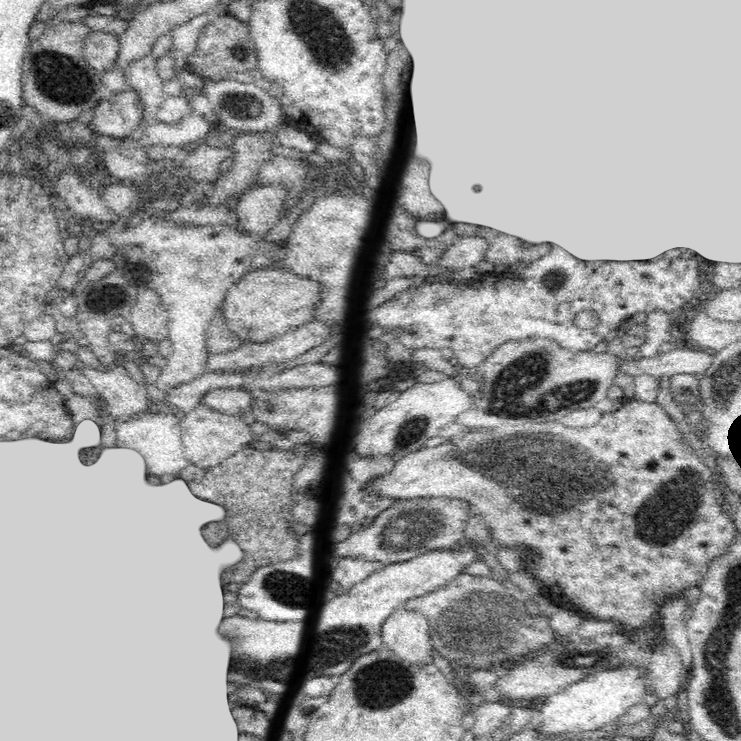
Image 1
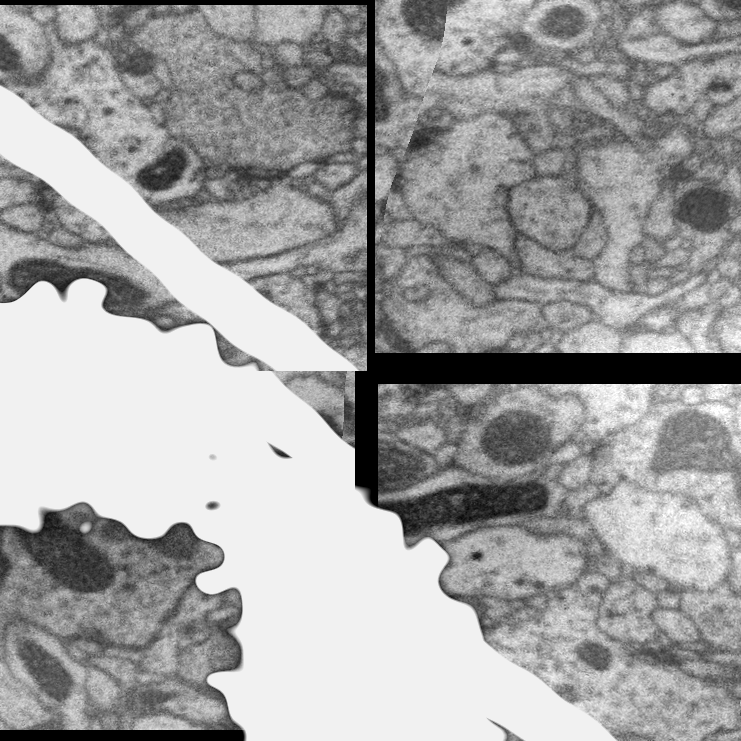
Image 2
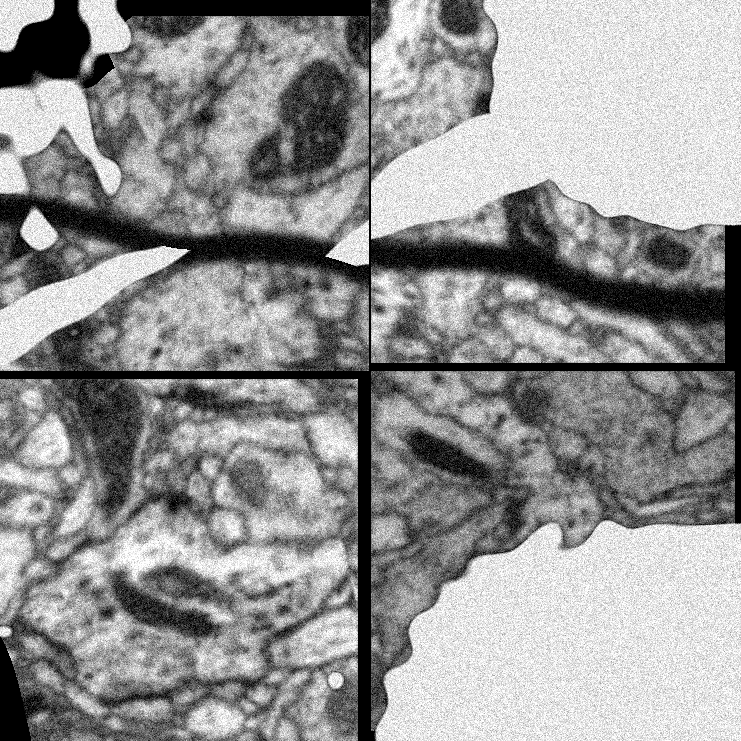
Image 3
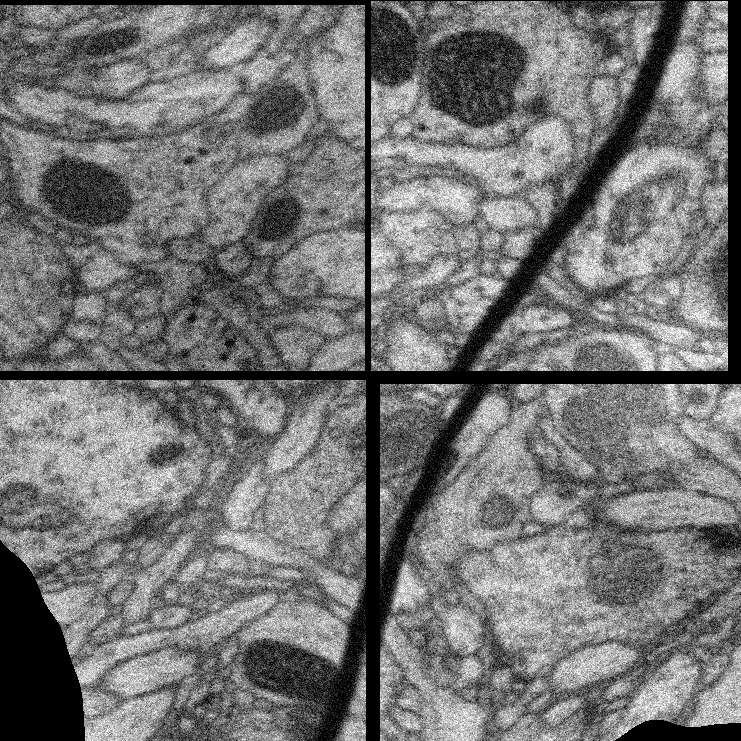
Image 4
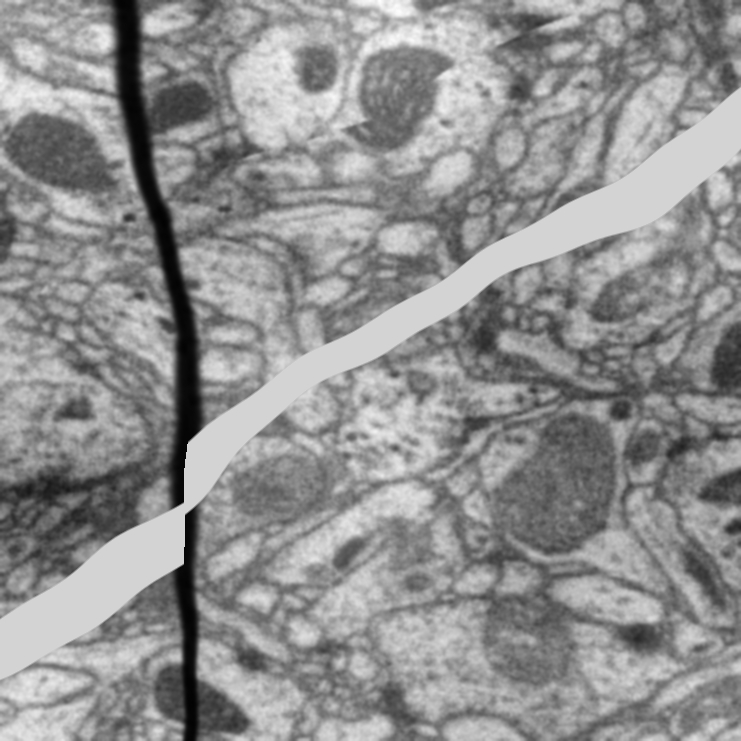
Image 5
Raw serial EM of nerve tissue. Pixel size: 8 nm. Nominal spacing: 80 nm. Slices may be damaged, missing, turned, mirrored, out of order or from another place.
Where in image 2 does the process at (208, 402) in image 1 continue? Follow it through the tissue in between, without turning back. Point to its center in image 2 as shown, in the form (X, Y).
(565, 315)

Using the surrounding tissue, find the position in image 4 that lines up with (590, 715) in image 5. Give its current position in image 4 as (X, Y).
(691, 610)

